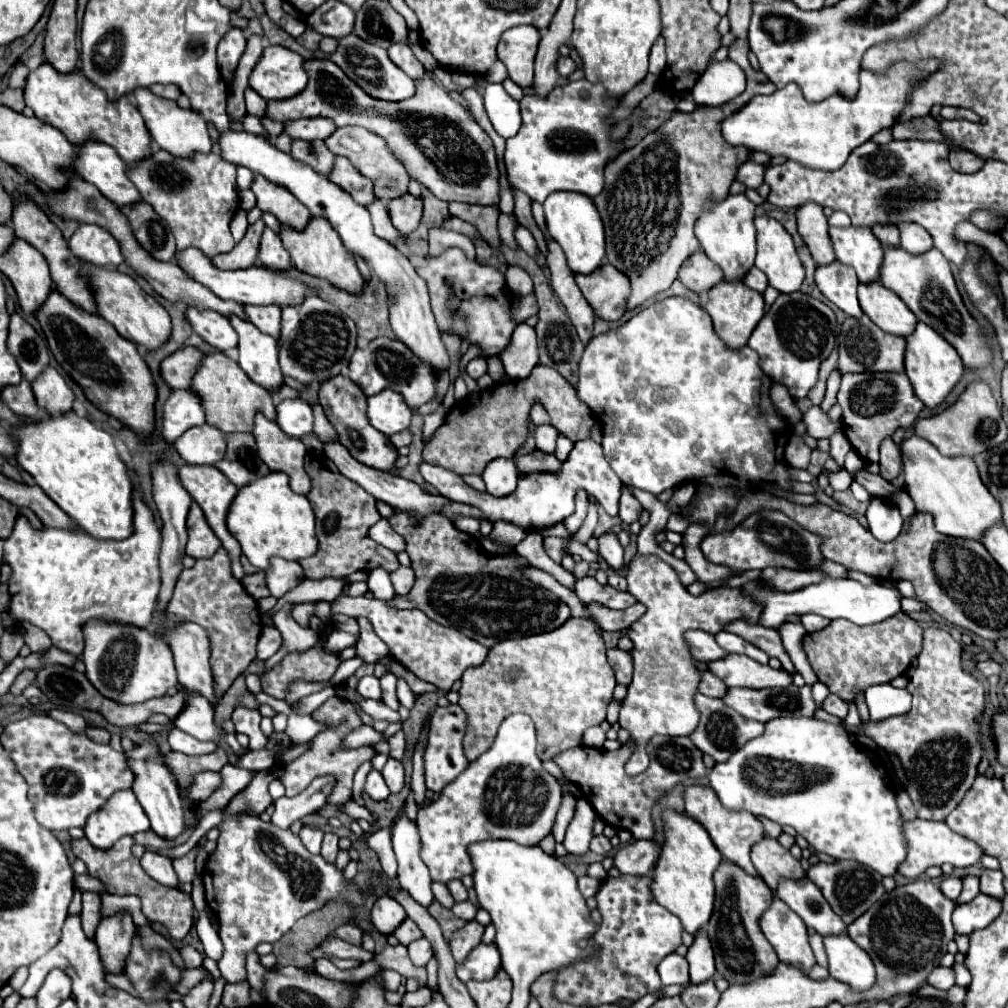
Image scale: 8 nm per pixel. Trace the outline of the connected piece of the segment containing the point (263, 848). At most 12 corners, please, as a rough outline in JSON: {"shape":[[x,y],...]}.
{"shape":[[225,815],[203,871],[227,983],[245,953],[363,893],[291,829]]}

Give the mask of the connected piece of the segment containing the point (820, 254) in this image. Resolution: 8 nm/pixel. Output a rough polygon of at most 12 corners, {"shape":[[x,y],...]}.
{"shape":[[823,207],[795,211],[797,231],[817,265],[835,261]]}

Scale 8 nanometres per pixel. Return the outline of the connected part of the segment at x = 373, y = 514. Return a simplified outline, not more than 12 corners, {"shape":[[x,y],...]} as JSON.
{"shape":[[305,457],[319,551],[303,577],[399,567],[373,543],[375,497]]}

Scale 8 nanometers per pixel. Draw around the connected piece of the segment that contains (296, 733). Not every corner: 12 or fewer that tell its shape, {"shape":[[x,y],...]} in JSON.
{"shape":[[287,711],[293,743],[311,741],[329,725]]}

